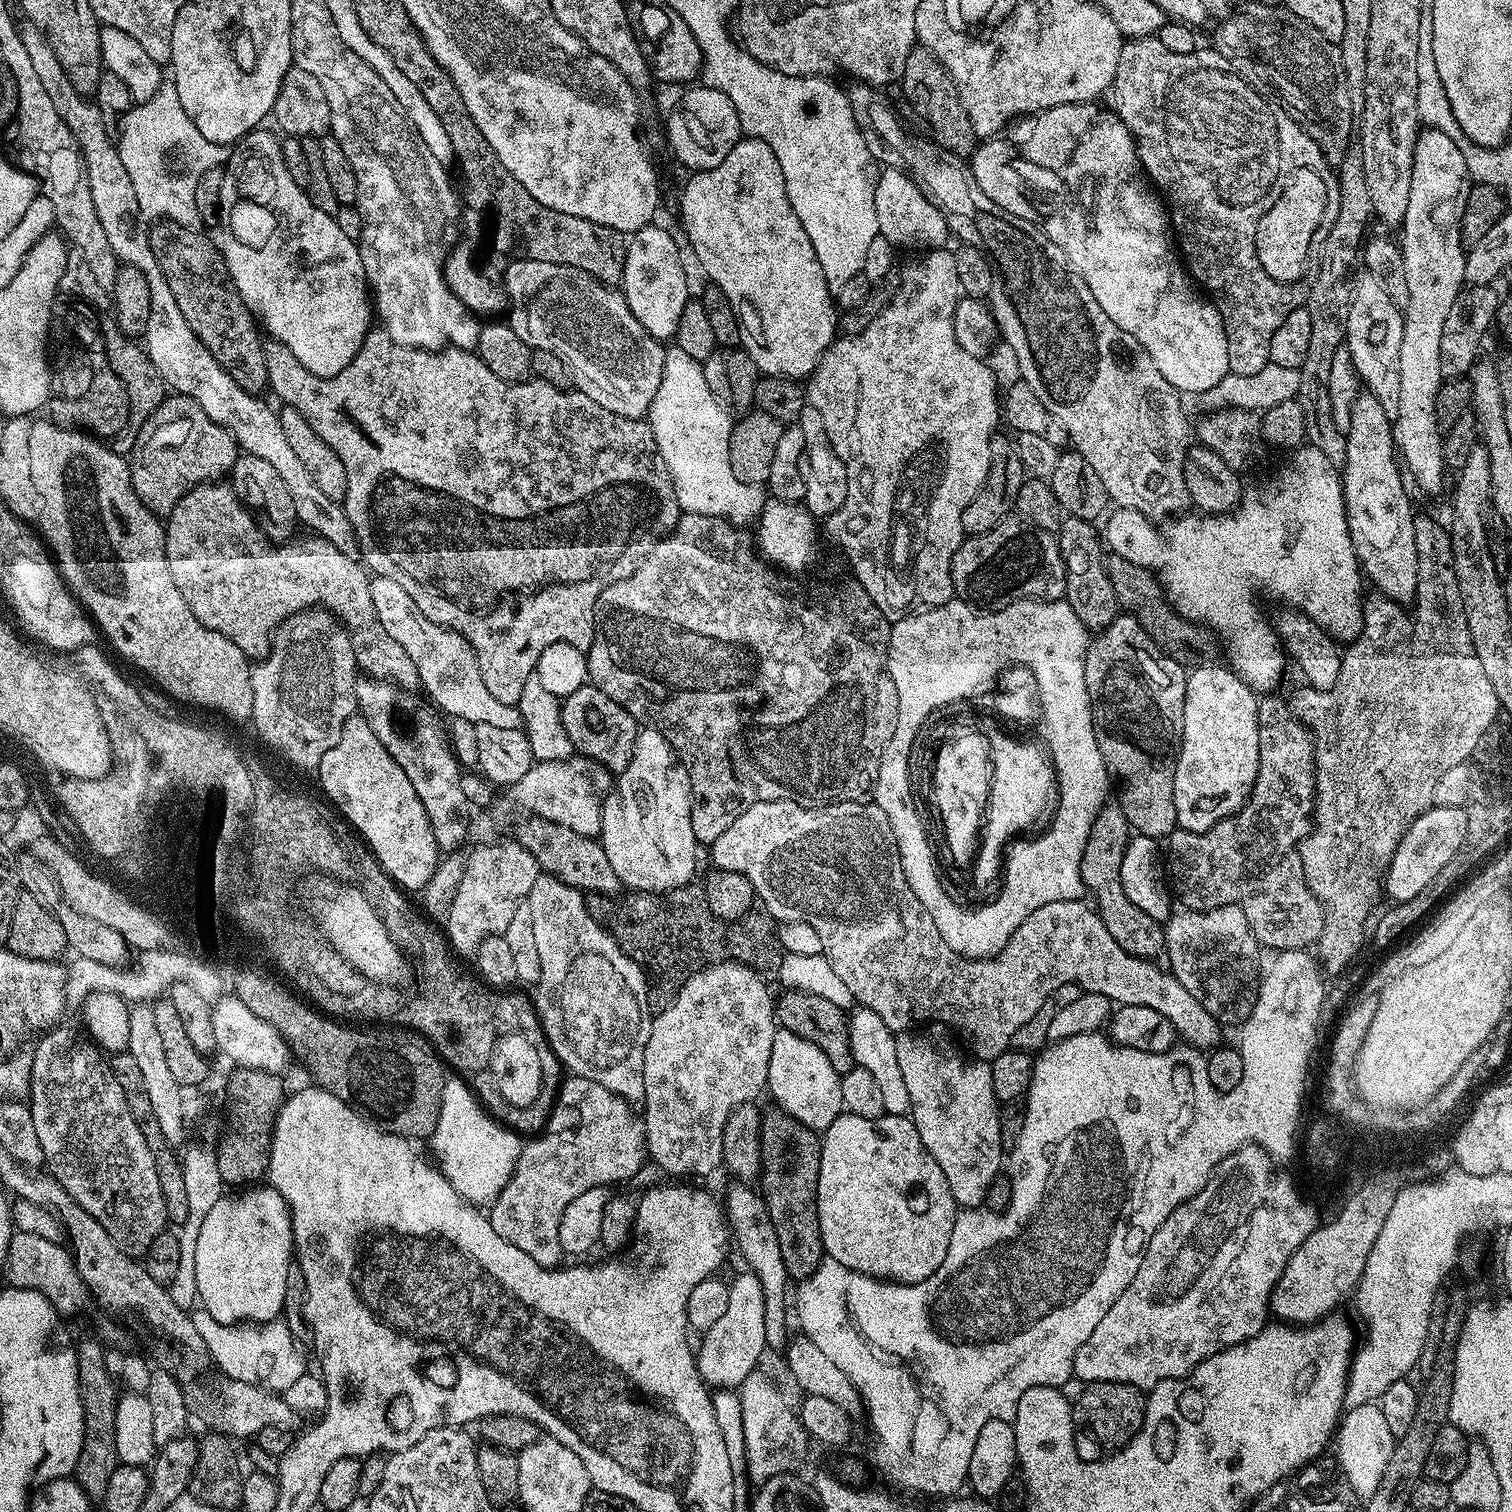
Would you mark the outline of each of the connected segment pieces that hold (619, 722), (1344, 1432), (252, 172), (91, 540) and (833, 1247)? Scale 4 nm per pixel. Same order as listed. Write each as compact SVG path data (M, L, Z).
M587 684L563 699L560 717L564 732L571 740L573 749L581 757L603 765L609 773L624 772L633 757L640 729L639 721L636 721L625 707L618 705L612 698L607 698L602 690Z
M1379 1403L1354 1406L1341 1415L1334 1433L1334 1459L1340 1466L1343 1483L1348 1483L1360 1495L1361 1501L1368 1500L1370 1494L1378 1490L1378 1482L1390 1462L1390 1454L1394 1454L1396 1442L1397 1437L1390 1434L1389 1424L1386 1423Z
M264 131L248 132L231 149L220 195L219 227L224 228L224 237L218 240L218 247L224 254L238 294L258 317L263 331L268 331L271 339L282 342L282 346L286 346L310 374L333 376L338 370L350 366L374 324L374 308L370 303L360 246L342 234L335 215L318 210L314 202L310 202L307 191L294 182L290 170L286 170L281 141L276 140L277 133Z
M43 418L40 421L37 419L33 423L30 430L30 478L34 478L34 490L38 501L38 525L40 524L38 532L43 543L50 549L54 563L59 568L69 592L83 605L84 611L92 618L102 633L103 639L106 638L112 643L113 650L122 659L129 660L134 667L141 668L146 675L153 676L176 700L185 700L188 704L201 704L204 708L213 708L214 711L221 712L222 715L229 716L232 720L247 721L251 717L254 706L249 657L244 656L242 650L238 650L238 646L234 646L234 642L230 642L230 638L222 638L222 634L202 626L202 622L198 622L198 618L194 618L194 614L190 614L190 606L186 606L186 598L182 598L182 594L178 594L178 586L174 586L174 578L170 578L170 566L166 562L164 553L166 528L161 517L155 516L140 501L138 494L134 494L128 460L125 457L120 457L114 449L107 448L104 444L107 443L103 439L74 428L61 428L59 424L53 424L48 418Z
M845 1110L838 1118L834 1118L830 1127L824 1129L820 1141L820 1169L818 1170L818 1222L825 1253L842 1262L842 1266L860 1272L863 1276L875 1276L877 1280L890 1280L894 1284L922 1282L933 1276L948 1257L957 1211L958 1205L954 1194L950 1194L950 1186L946 1183L946 1174L942 1174L942 1166L938 1166L938 1162L934 1162L926 1146L922 1146L922 1138L918 1138L916 1123L908 1116L885 1114L875 1120L862 1118L858 1114Z

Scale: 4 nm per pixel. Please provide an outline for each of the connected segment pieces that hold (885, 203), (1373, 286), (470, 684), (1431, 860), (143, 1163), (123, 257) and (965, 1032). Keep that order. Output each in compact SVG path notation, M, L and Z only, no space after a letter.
M884 168L881 173L876 176L879 235L887 238L897 249L931 250L945 247L949 243L947 240L950 240L946 218L928 201L928 196L922 194L912 177L897 168Z
M1367 270L1361 271L1361 276L1358 276L1352 284L1346 346L1361 385L1378 398L1378 406L1382 406L1382 410L1386 410L1388 417L1392 418L1398 410L1398 354L1402 350L1404 314Z
M372 576L371 581L370 598L374 600L374 610L378 614L378 622L382 622L382 630L386 630L386 634L390 634L390 638L394 638L406 654L410 654L410 662L414 662L418 670L420 688L428 691L427 699L441 713L449 712L449 717L466 719L475 725L498 726L501 730L521 727L519 707L498 702L498 698L486 690L486 682L482 682L482 674L476 665L476 656L464 636L430 622L417 612L410 594L406 594L398 582L381 576Z
M1433 806L1422 813L1410 826L1410 830L1406 830L1402 842L1398 842L1398 850L1394 850L1388 871L1384 874L1382 888L1386 896L1388 892L1389 901L1409 900L1422 894L1438 870L1442 870L1450 858L1460 855L1460 847L1465 838L1466 814L1463 807Z
M72 1028L53 1030L39 1037L41 1040L29 1063L28 1105L37 1129L38 1142L42 1145L45 1169L120 1248L132 1256L145 1255L154 1238L165 1231L168 1224L165 1198L159 1185L153 1152L136 1116L130 1113L125 1091L114 1078L112 1067L101 1049L83 1033L80 1035Z
M27 22L21 23L19 29L22 46L26 46L26 54L30 54L30 62L38 79L50 93L58 114L62 114L62 122L70 126L70 134L74 134L74 142L78 142L80 153L84 155L94 210L98 214L98 222L102 222L102 230L106 230L110 250L114 250L121 265L129 264L146 274L146 283L150 285L150 322L146 322L142 347L150 362L154 362L158 374L173 393L194 398L194 402L206 410L209 418L218 422L218 426L225 428L234 437L247 455L266 458L266 462L274 466L286 490L290 490L290 498L294 498L296 518L303 527L305 524L312 528L308 530L315 535L338 546L342 554L355 557L358 552L356 535L350 520L346 518L343 503L326 498L326 494L314 486L314 478L310 478L306 466L302 466L298 454L294 454L282 430L277 409L263 404L259 395L242 390L235 378L216 361L214 354L202 346L194 330L190 330L186 318L182 318L182 310L178 310L178 302L174 302L174 294L170 294L170 286L166 286L162 266L158 266L158 258L154 258L154 250L150 250L145 225L140 225L142 206L138 202L138 194L134 194L134 184L130 182L130 174L126 174L126 166L122 166L120 149L113 133L112 136L108 133L109 125L100 113L100 107L85 93L77 90L70 78L66 78L66 70L62 70L62 62L58 62L58 56L54 54L42 29Z
M798 800L758 802L742 814L738 814L738 818L734 818L734 822L730 822L729 828L712 843L710 852L712 852L713 860L711 863L715 867L722 870L734 870L748 879L750 886L756 891L757 901L761 905L764 903L763 911L773 920L794 922L800 919L802 922L814 926L814 930L818 930L818 938L822 938L822 954L828 959L828 964L834 970L834 974L838 974L838 978L842 978L846 990L850 990L853 1001L857 1005L874 1010L874 1014L878 1014L878 1018L882 1018L882 1022L886 1022L886 1026L894 1034L915 1029L917 1027L916 1019L933 1020L936 1024L956 1028L957 1034L968 1043L967 1051L975 1059L991 1062L1012 1048L1012 1039L1016 1031L1022 1026L1026 1026L1026 1022L1030 1022L1030 1018L1034 1018L1034 1014L1038 1014L1045 1008L1049 1003L1048 995L1051 992L1056 992L1059 988L1066 987L1067 984L1077 984L1077 989L1102 994L1116 1006L1129 1004L1130 1006L1150 1006L1150 1010L1158 1010L1158 1014L1162 1014L1162 1018L1170 1018L1177 1037L1185 1045L1201 1050L1212 1050L1221 1043L1222 1025L1208 1013L1206 1006L1202 1006L1202 1002L1198 1002L1198 998L1194 998L1194 994L1190 994L1190 990L1186 990L1186 986L1182 986L1182 982L1178 982L1178 978L1172 975L1171 971L1161 967L1159 963L1143 960L1122 950L1122 946L1118 946L1118 942L1114 942L1114 938L1110 938L1110 930L1106 930L1099 912L1095 907L1088 905L1087 908L1083 899L1046 902L1046 906L1038 906L1038 910L1034 910L1034 914L1030 914L1030 918L1026 918L1026 922L1022 922L1022 926L1018 926L1018 930L1014 930L1010 942L1006 942L1004 949L996 956L985 960L968 960L965 956L959 956L957 952L950 950L950 946L946 946L942 934L938 934L938 926L934 926L934 918L930 918L930 914L922 906L922 902L918 902L918 898L914 898L914 890L910 890L910 882L906 882L902 870L898 842L894 838L894 826L890 826L890 818L875 802L851 800L850 802L819 806L805 806Z

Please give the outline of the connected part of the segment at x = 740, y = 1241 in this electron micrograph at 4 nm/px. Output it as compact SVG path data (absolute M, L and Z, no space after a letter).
M732 1182L728 1193L722 1196L731 1239L734 1248L740 1251L745 1260L747 1271L753 1272L762 1282L762 1292L766 1298L766 1342L771 1351L783 1353L790 1339L788 1333L788 1316L790 1320L790 1304L784 1301L788 1292L790 1277L786 1270L786 1262L782 1262L782 1249L778 1246L778 1233L774 1230L774 1222L770 1222L770 1210L766 1210L766 1202L759 1191L739 1182Z

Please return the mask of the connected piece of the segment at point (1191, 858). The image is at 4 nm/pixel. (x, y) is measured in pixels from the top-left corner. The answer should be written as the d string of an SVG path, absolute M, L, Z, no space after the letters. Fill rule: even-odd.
M1268 694L1258 703L1258 774L1252 787L1252 793L1248 795L1248 801L1239 808L1232 816L1227 816L1219 820L1210 830L1205 832L1191 832L1185 828L1177 826L1168 837L1166 837L1166 872L1170 877L1170 888L1175 899L1180 900L1185 909L1189 912L1205 912L1214 910L1218 906L1227 904L1237 904L1246 914L1246 922L1250 926L1252 936L1256 943L1265 949L1272 948L1276 952L1285 952L1295 948L1311 949L1319 941L1324 925L1324 911L1318 902L1316 895L1310 890L1310 886L1304 877L1302 862L1300 861L1300 843L1308 836L1312 830L1312 817L1316 810L1316 749L1312 746L1312 734L1308 727L1304 725L1299 715L1283 700L1280 694Z

